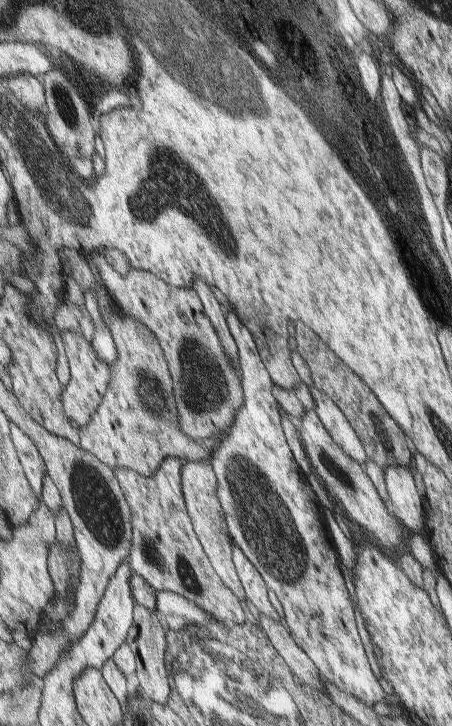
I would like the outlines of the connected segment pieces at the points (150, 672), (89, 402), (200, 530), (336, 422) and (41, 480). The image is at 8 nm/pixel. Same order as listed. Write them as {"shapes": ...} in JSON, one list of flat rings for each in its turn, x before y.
{"shapes":[[[138,603,138,606,136,606,136,624,130,630,130,635,128,642,136,651,138,658,137,680,141,683,140,688,144,688,145,696,151,702,166,705,171,692,165,664,165,653,167,651,166,632,164,631,164,626,156,617,154,610]],[[61,332,68,356,70,356,70,364,72,364,72,382,64,385,62,402,64,402,64,410,69,414,70,419,75,420,79,426,86,427,92,422,92,416,98,412,98,408,102,406,108,388,112,384,112,362,106,362,98,356,96,348,92,348,92,344,84,334,77,332]],[[185,460,182,466,182,487,188,512,192,517,193,528,197,532,198,540,204,544,209,567,219,577,219,580,244,602,246,596,244,596,242,583,232,560,233,540,228,532,224,512,217,495,217,478,210,461]],[[314,385,309,388,315,404,314,410,324,423,332,440,352,460,356,460,360,466,364,467,368,459,364,445,360,442,360,438,358,438,356,432,354,432,354,428,350,426,350,422,348,422,346,416,344,416,344,411,340,410,335,402,332,402,326,394,320,392]],[[12,424,14,442,16,442,26,474,28,474,28,478,30,478,32,486,36,488,38,495,42,496,45,491,46,472,48,472,45,458,34,440,18,424]]]}

